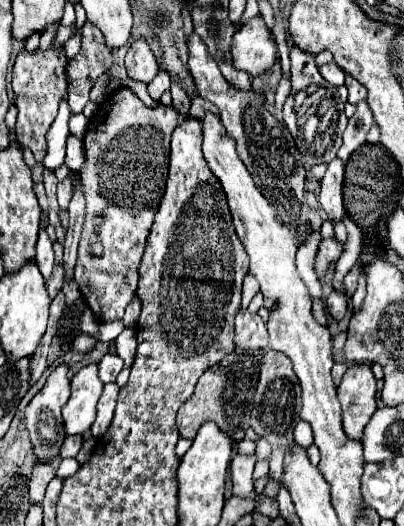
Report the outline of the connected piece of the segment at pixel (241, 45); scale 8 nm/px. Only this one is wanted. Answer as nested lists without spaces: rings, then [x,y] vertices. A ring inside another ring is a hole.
[[[254,16],[250,22],[244,22],[234,34],[232,58],[234,66],[238,70],[246,70],[250,76],[262,74],[276,62],[276,40],[262,16]]]

